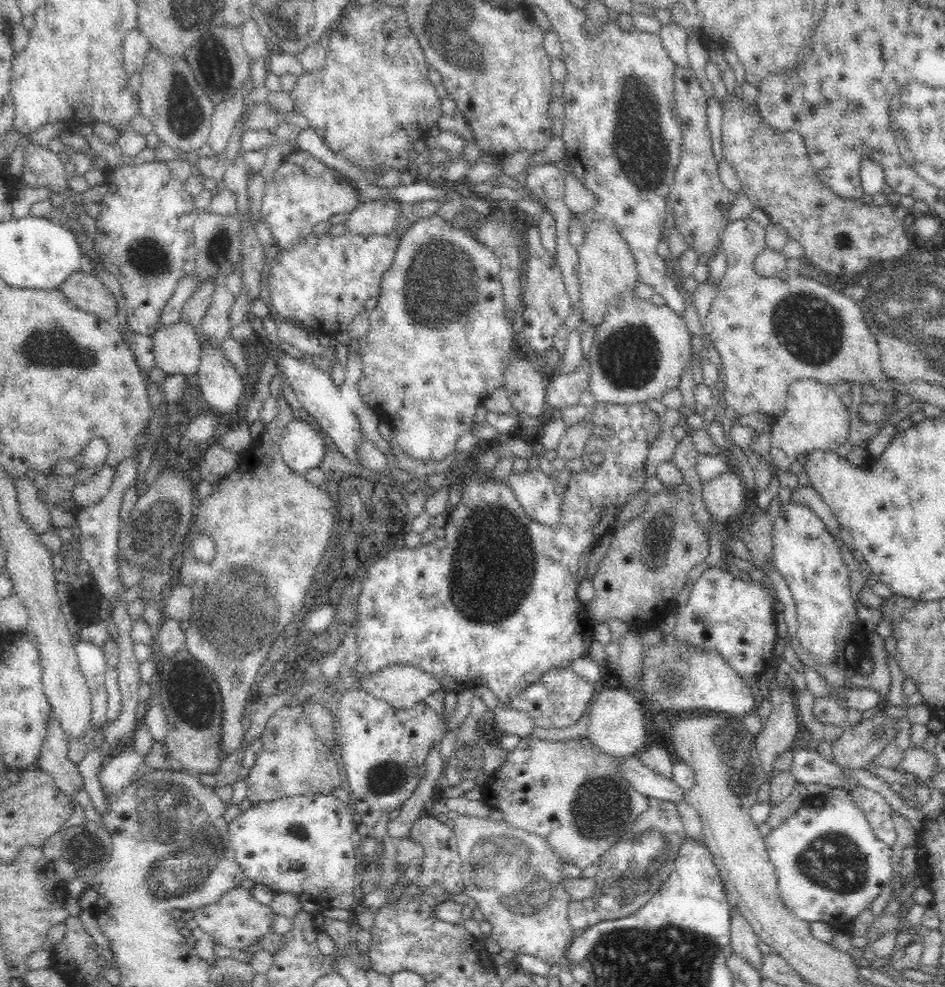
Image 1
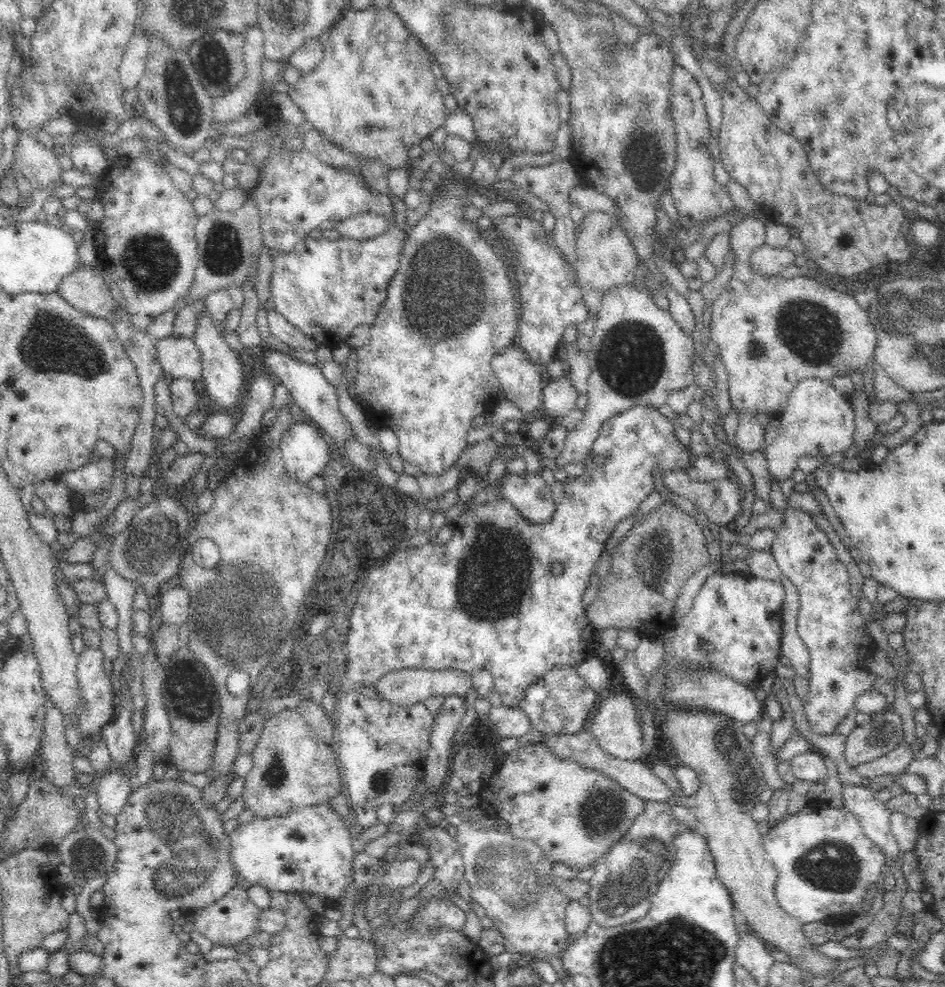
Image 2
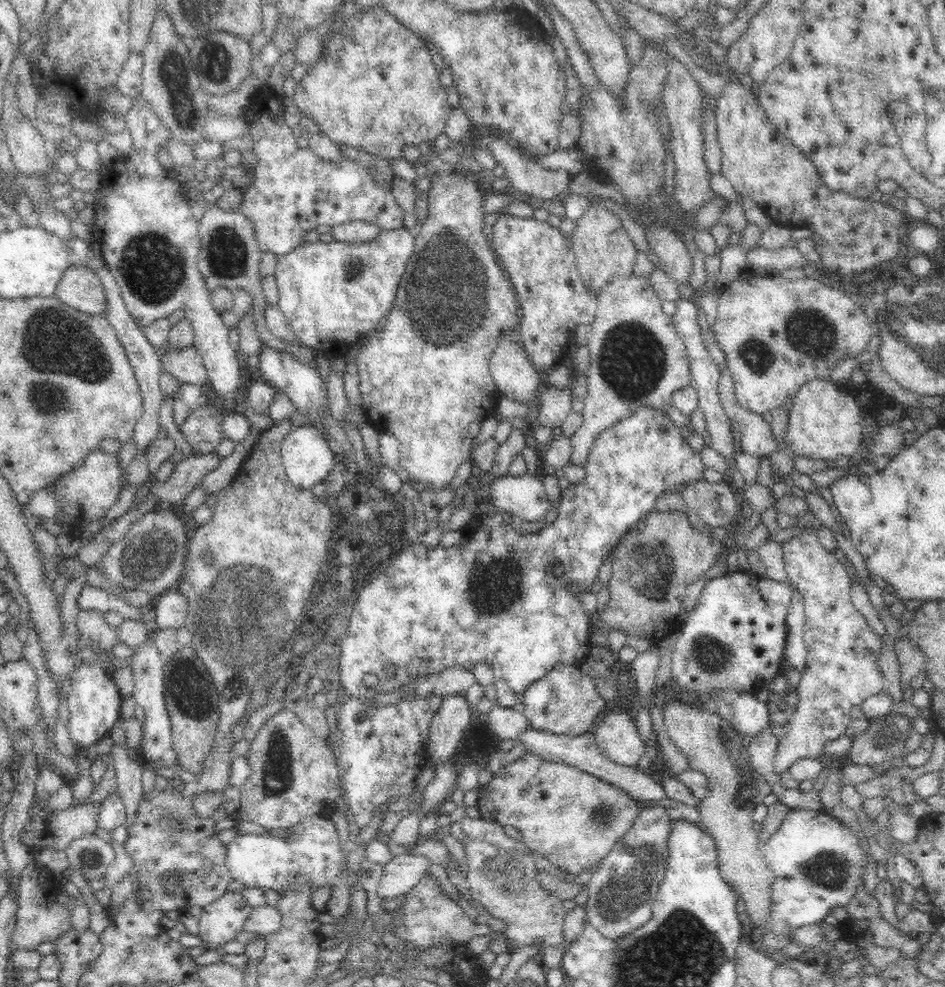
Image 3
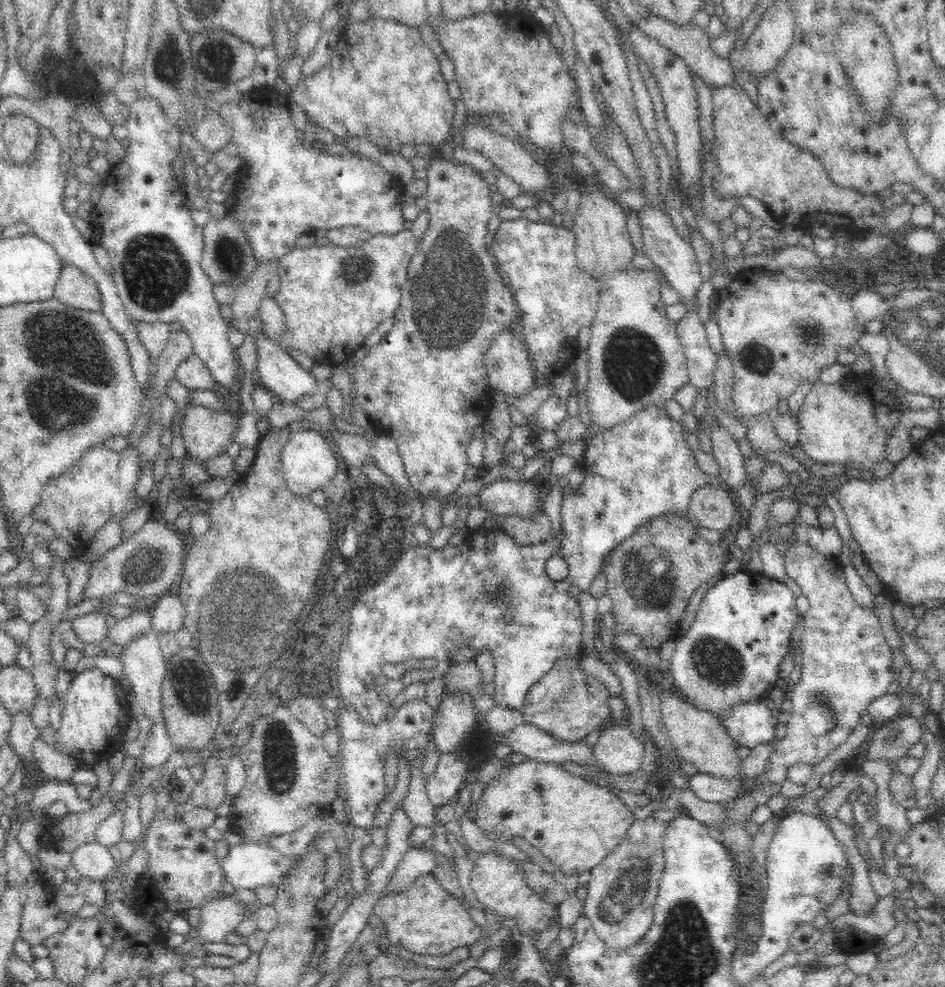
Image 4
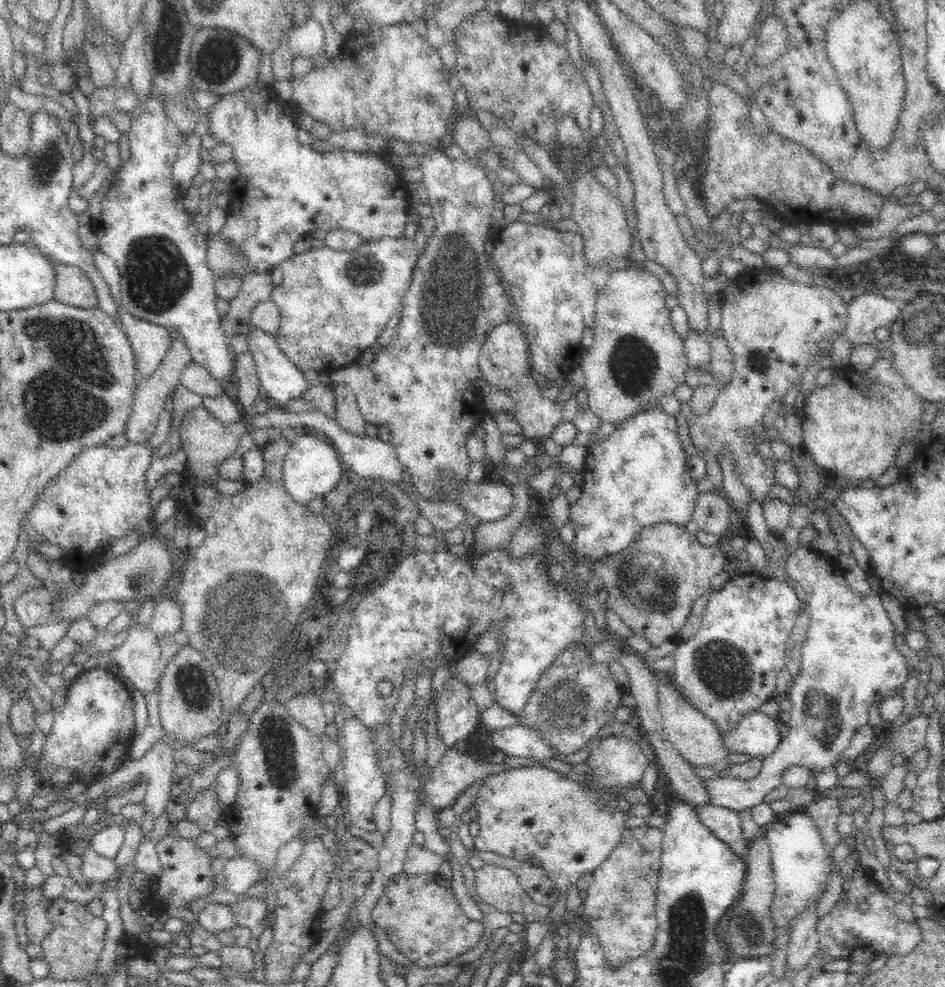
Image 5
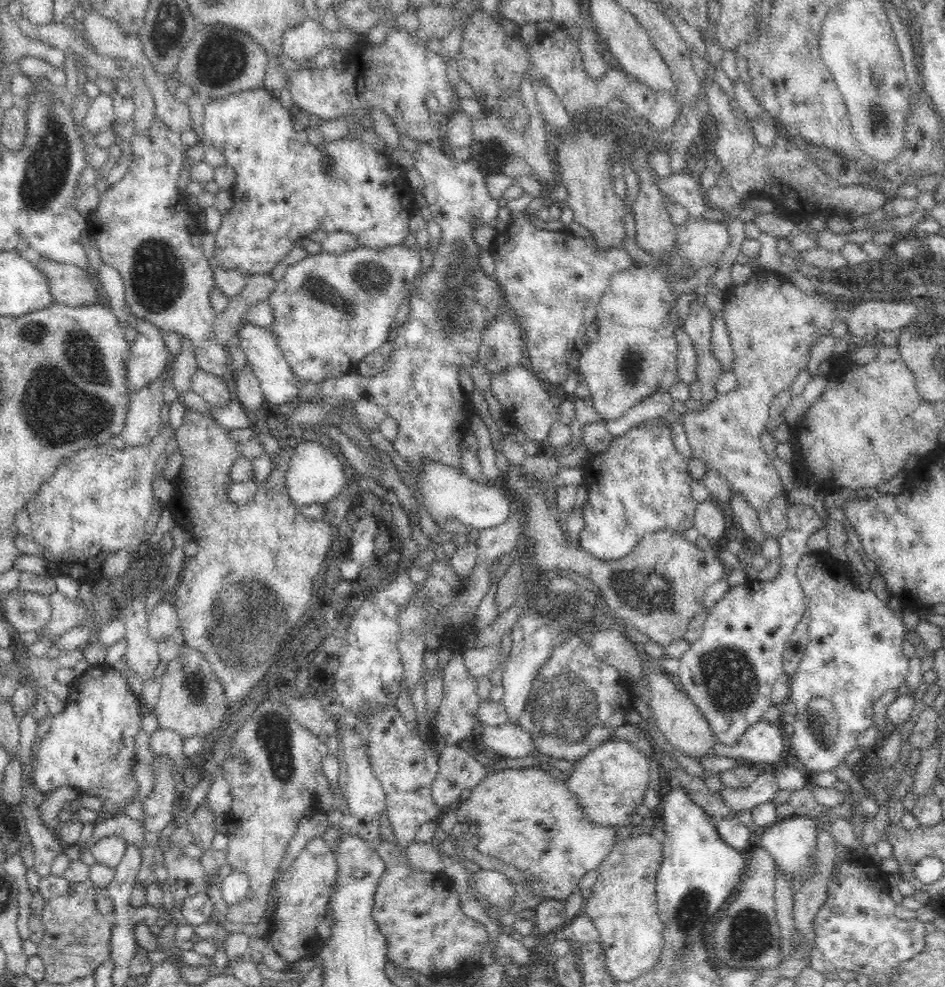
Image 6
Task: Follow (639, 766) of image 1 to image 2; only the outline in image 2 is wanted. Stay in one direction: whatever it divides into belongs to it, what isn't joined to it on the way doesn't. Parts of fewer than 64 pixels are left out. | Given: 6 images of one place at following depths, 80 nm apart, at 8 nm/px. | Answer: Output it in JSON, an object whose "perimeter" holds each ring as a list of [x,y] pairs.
{"perimeter":[[[588,728],[575,735],[552,735],[542,733],[541,738],[536,741],[544,745],[562,760],[574,761],[584,769],[592,769],[596,773],[604,775],[617,782],[617,784],[633,796],[640,798],[643,802],[669,802],[674,799],[673,793],[663,784],[648,766],[644,765],[643,760],[621,761],[606,754],[598,743],[594,740]]]}

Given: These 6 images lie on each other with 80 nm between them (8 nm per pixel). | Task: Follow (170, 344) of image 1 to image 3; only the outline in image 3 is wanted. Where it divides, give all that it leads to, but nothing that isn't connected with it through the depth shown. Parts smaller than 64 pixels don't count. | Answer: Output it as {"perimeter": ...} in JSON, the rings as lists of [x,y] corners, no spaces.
{"perimeter":[[[193,347],[172,354],[163,351],[160,360],[162,370],[182,385],[203,387],[209,383],[208,372]]]}

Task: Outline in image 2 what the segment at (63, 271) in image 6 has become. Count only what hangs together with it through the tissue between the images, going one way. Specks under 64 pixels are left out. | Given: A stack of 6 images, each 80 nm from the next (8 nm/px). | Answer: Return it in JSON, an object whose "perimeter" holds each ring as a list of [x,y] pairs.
{"perimeter":[[[81,264],[62,279],[58,295],[79,312],[90,317],[106,317],[113,314],[114,299],[101,274],[100,267]]]}

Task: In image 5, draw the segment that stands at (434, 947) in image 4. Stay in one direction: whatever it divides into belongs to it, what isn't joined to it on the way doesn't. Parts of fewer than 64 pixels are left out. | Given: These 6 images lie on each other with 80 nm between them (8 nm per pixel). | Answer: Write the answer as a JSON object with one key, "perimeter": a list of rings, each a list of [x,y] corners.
{"perimeter":[[[398,872],[380,892],[371,912],[371,922],[380,927],[394,948],[420,968],[456,964],[460,955],[472,951],[482,940],[485,928],[462,912],[451,887],[438,884],[436,874],[408,876]]]}

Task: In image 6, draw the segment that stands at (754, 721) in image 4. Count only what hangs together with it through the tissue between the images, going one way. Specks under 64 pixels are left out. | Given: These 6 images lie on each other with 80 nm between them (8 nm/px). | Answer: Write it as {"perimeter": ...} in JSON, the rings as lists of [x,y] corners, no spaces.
{"perimeter":[[[765,718],[750,727],[733,747],[714,744],[712,756],[734,758],[760,768],[779,768],[788,756],[787,740],[781,724],[769,723]]]}

